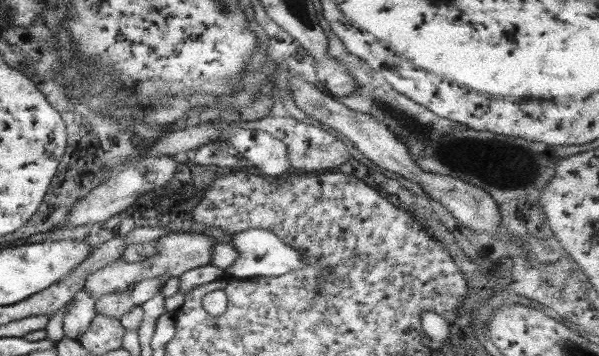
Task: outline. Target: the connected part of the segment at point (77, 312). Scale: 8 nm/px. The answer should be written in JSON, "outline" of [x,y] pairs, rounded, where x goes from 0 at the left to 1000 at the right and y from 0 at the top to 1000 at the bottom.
{"outline":[[[142,809],[125,823],[125,834],[112,848],[114,868],[105,885],[100,947],[127,955],[134,938],[145,933],[149,910],[160,885],[159,846],[149,834]]]}

